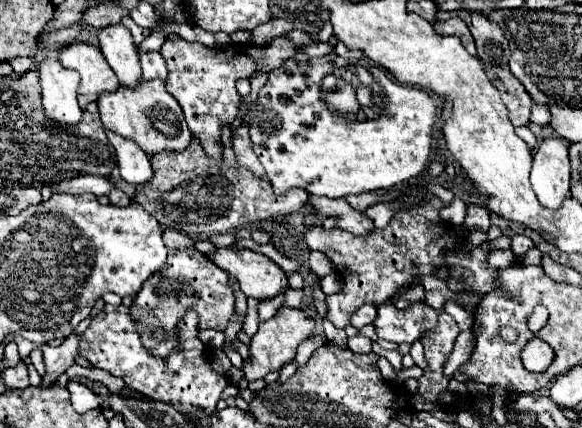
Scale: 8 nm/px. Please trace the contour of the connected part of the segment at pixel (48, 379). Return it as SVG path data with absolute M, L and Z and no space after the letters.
M69 335L59 347L49 347L43 345L43 363L45 363L45 375L43 375L43 385L53 385L61 373L65 373L73 363L79 347L79 337Z

